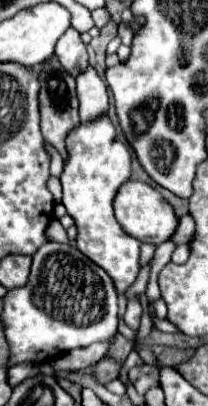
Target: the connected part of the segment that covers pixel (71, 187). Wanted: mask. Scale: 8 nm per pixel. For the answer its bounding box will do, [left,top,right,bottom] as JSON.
[60,112,140,292]

